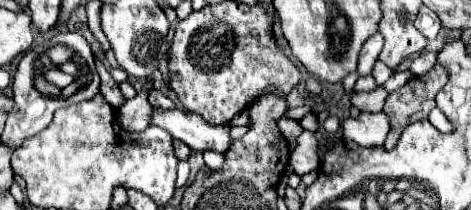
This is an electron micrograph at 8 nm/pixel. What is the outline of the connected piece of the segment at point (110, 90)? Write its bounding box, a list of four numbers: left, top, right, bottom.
[95,59,123,107]

